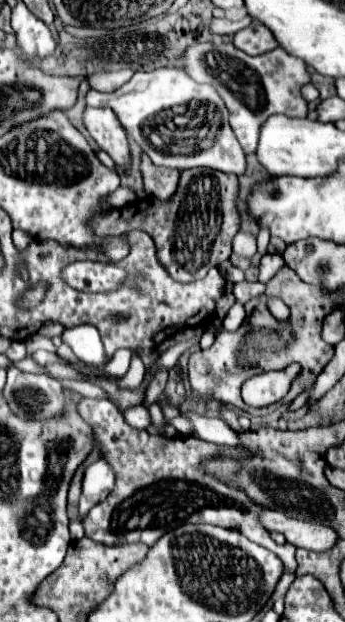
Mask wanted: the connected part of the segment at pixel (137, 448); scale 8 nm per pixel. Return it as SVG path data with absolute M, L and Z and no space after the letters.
M81 399L77 411L91 427L101 459L111 463L113 471L117 473L117 483L109 497L95 505L83 521L85 535L89 539L105 545L137 541L153 545L161 535L165 535L165 531L183 523L209 523L219 527L239 525L245 537L283 557L285 547L279 547L259 525L261 507L243 491L215 481L201 469L201 461L207 461L213 455L231 455L235 459L243 459L245 451L239 447L213 445L195 437L177 435L167 439L133 429L123 421L119 409L107 399Z

